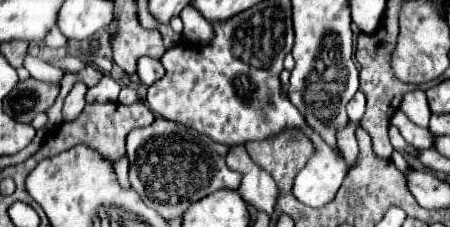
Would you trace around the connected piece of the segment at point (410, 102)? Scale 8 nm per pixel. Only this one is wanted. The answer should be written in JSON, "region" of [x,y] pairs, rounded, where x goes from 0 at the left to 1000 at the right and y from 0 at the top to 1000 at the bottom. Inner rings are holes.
{"region":[[[922,392],[922,401],[909,401],[900,410],[887,480],[904,507],[904,524],[913,542],[922,542],[927,559],[953,559],[953,515],[958,515],[958,489],[953,489],[953,463],[949,463],[949,427],[944,427],[944,401],[936,392]]]}

